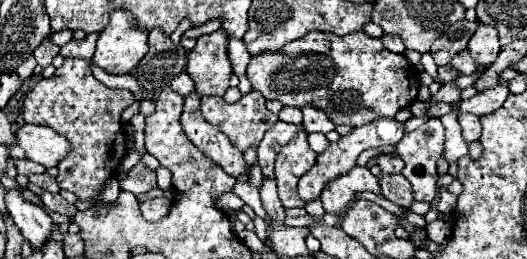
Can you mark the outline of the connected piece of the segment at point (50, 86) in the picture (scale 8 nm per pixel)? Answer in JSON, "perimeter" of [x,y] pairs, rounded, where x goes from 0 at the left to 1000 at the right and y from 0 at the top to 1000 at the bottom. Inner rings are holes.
{"perimeter":[[[127,224],[120,239],[120,255],[104,270],[104,286],[97,301],[78,301],[63,332],[63,347],[44,386],[44,463],[55,479],[93,486],[104,510],[112,510],[116,525],[123,525],[135,556],[131,602],[123,602],[123,618],[116,618],[116,633],[108,633],[112,726],[139,741],[150,772],[188,772],[195,718],[218,680],[222,649],[230,641],[230,625],[241,595],[241,525],[237,525],[237,502],[230,479],[230,440],[252,394],[256,394],[256,363],[249,363],[245,347],[203,340],[199,324],[180,309],[180,293],[173,286],[169,239],[150,232],[150,224]]]}

